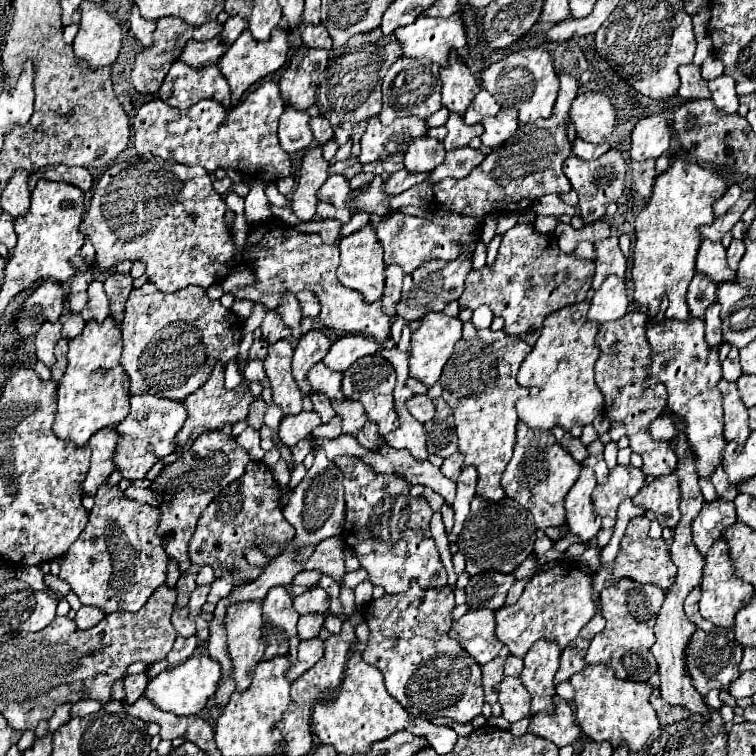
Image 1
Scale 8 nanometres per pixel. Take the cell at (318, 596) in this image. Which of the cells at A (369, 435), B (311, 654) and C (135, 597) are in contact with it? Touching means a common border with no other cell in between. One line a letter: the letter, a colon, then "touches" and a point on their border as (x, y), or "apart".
A: apart
B: apart
C: apart

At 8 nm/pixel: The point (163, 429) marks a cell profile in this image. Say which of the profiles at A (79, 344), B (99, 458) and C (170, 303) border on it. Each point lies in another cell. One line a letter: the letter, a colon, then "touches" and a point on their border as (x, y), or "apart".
A: touches (128, 413)
B: touches (116, 447)
C: touches (157, 395)

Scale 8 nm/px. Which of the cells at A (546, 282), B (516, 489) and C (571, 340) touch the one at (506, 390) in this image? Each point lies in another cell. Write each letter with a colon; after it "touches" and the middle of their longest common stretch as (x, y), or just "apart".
A: touches (519, 337)
B: touches (509, 460)
C: touches (523, 386)

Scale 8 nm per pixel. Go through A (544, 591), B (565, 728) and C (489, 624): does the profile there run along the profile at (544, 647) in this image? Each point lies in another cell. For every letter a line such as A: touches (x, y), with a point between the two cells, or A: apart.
A: touches (543, 639)
B: touches (547, 712)
C: apart

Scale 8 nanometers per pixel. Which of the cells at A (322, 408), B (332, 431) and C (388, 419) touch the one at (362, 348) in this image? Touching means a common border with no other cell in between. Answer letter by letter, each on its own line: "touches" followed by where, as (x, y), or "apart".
A: apart
B: apart
C: touches (359, 358)

